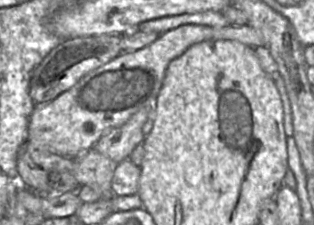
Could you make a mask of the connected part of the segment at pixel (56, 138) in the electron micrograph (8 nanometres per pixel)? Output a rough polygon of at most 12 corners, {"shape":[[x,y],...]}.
{"shape":[[186,24],[35,105],[27,142],[73,159],[140,109],[192,45],[264,46],[249,25]]}

